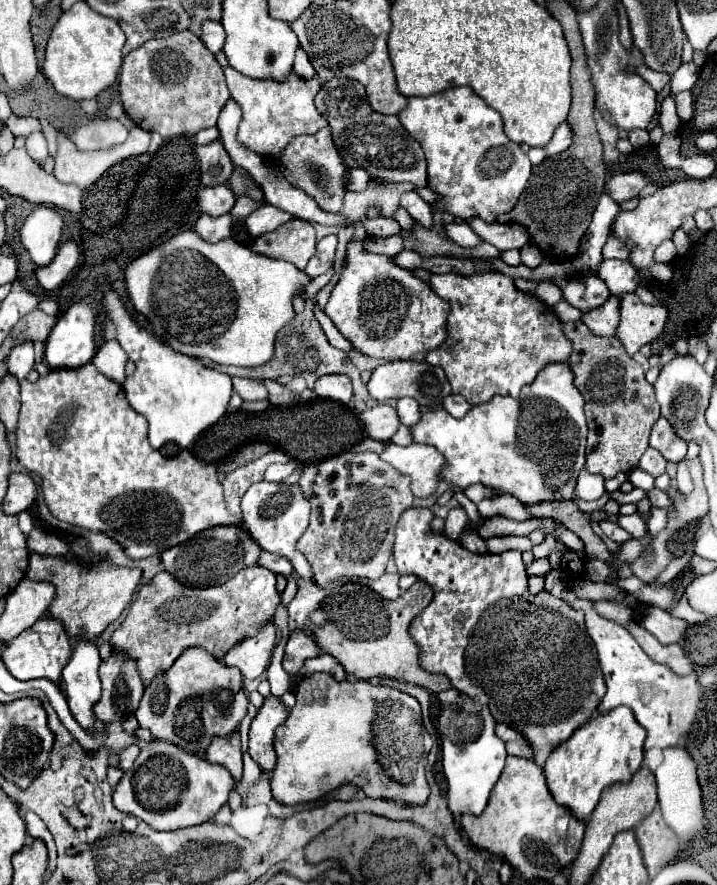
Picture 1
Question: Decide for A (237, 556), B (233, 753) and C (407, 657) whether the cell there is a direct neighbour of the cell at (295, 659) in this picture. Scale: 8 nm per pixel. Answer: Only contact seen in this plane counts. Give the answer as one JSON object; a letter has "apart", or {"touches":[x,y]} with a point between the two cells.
{"A":"apart","B":"apart","C":{"touches":[317,643]}}

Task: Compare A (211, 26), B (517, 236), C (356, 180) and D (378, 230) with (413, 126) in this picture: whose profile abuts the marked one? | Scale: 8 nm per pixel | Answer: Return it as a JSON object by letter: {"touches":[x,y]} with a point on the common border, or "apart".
{"A":"apart","B":{"touches":[482,219]},"C":"apart","D":"apart"}

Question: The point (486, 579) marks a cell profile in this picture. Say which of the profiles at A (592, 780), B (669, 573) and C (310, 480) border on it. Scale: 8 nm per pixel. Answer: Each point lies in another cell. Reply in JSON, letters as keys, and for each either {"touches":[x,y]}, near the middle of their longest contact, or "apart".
{"A":{"touches":[573,732]},"B":"apart","C":{"touches":[394,531]}}

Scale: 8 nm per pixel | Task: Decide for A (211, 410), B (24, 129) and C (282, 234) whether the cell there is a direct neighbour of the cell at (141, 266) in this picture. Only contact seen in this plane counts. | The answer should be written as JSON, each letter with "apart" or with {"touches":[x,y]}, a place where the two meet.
{"A":{"touches":[170,347]},"B":"apart","C":{"touches":[275,258]}}

